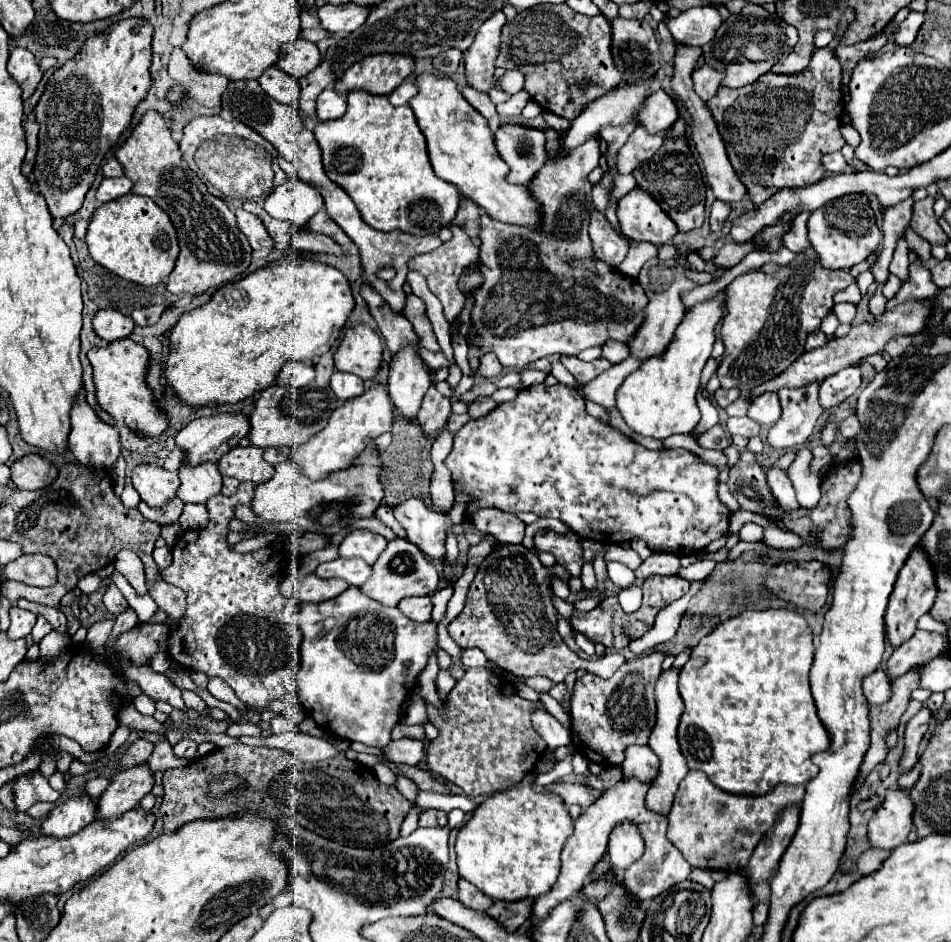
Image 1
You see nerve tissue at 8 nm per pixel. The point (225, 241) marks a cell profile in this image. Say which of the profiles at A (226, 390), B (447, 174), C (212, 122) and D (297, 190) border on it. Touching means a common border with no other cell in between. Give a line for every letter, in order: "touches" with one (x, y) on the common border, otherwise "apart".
A: touches (232, 280)
B: apart
C: touches (183, 159)
D: apart

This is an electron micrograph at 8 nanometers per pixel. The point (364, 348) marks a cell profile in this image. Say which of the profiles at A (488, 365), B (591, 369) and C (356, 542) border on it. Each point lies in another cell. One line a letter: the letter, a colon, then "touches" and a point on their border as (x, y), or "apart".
A: apart
B: apart
C: apart

